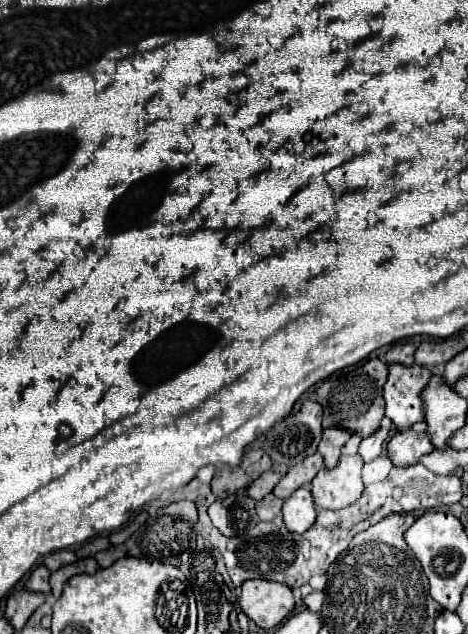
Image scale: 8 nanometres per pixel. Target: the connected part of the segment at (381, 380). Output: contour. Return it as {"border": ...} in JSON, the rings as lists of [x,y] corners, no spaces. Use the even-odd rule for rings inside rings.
{"border":[[[367,359],[359,365],[337,371],[317,387],[317,401],[323,407],[323,427],[347,429],[351,435],[369,437],[379,429],[385,417],[383,385],[387,381],[387,365],[379,359]]]}

